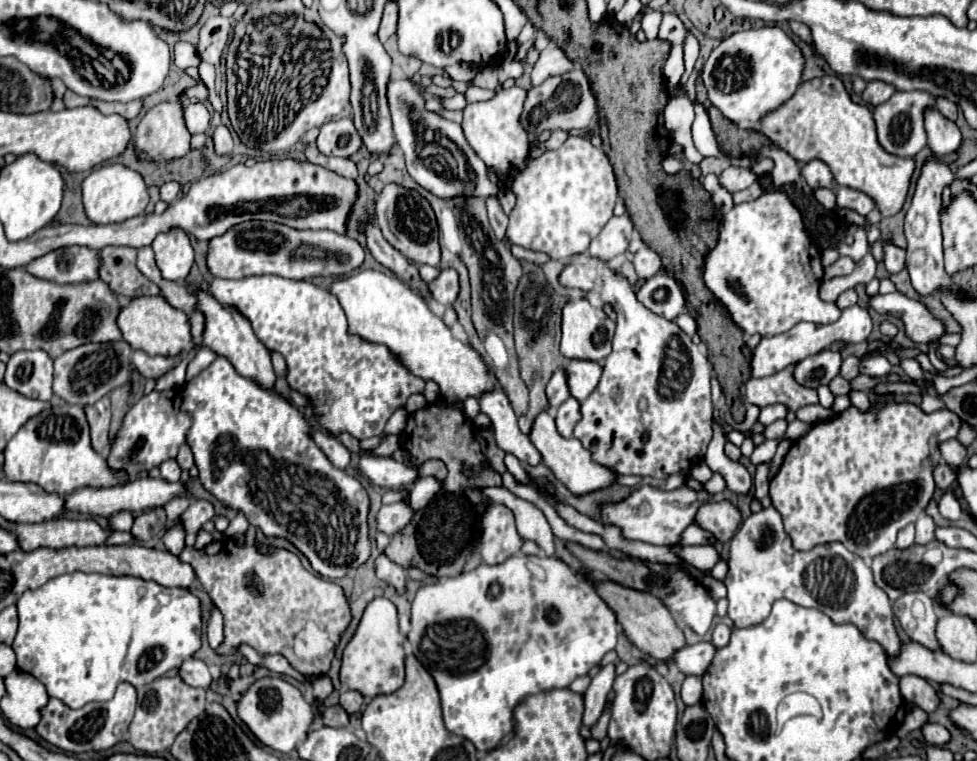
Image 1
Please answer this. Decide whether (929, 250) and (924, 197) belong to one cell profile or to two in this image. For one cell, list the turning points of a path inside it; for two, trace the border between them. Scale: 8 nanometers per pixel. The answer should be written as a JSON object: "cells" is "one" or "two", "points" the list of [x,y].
{"cells":"one","points":[[930,227]]}

